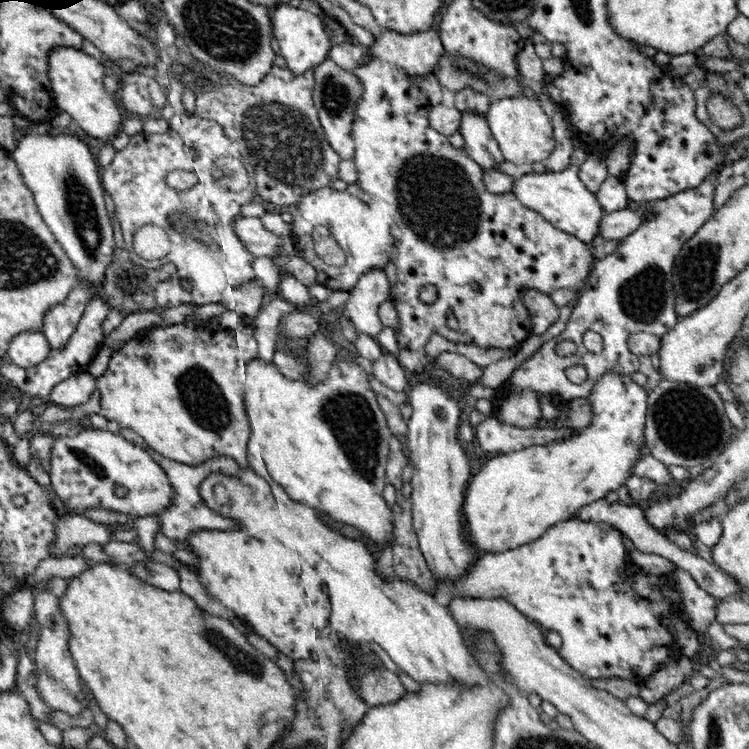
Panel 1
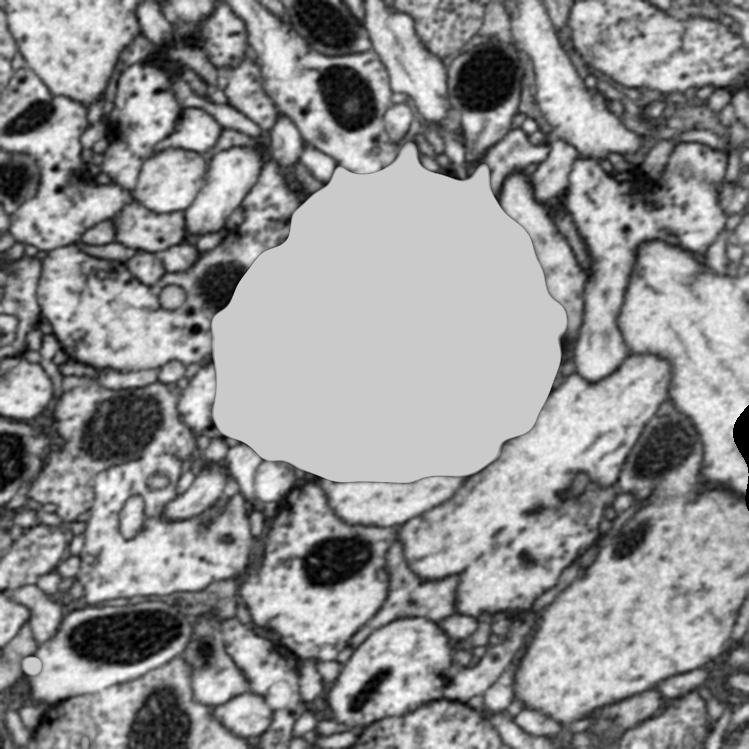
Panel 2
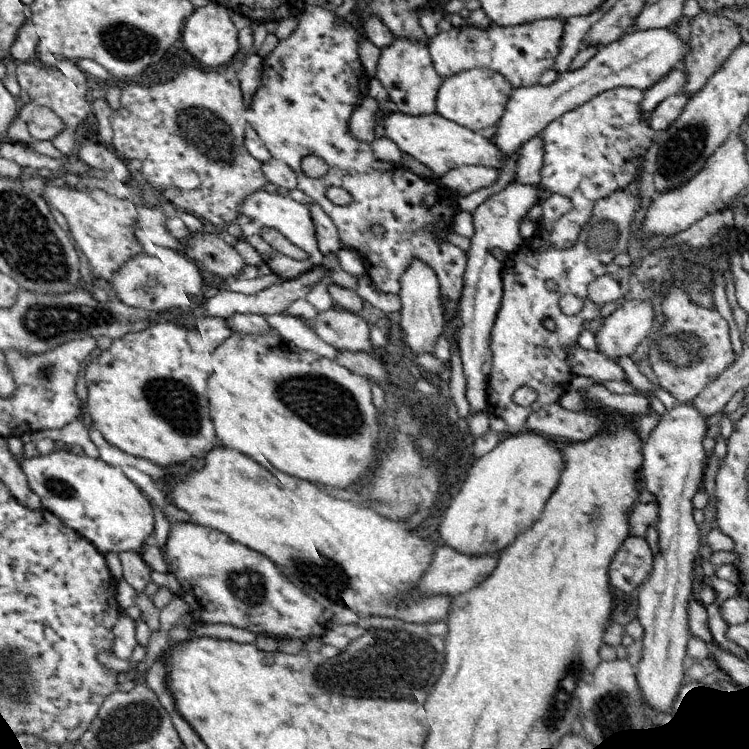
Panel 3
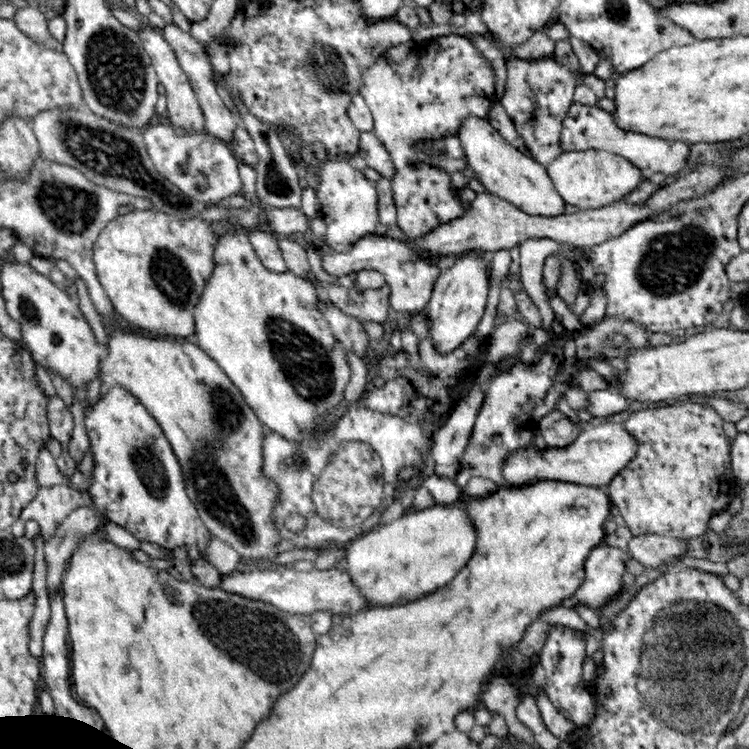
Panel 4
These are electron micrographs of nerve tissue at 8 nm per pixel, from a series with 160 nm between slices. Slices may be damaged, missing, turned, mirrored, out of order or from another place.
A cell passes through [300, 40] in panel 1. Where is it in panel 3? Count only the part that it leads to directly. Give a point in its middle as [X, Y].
[210, 37]

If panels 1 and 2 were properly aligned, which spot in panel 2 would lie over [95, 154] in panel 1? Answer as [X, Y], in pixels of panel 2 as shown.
[94, 608]

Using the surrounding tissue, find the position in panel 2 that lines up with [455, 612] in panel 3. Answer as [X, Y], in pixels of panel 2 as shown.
[633, 393]

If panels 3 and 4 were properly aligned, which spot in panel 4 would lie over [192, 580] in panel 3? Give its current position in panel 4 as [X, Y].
[120, 470]

